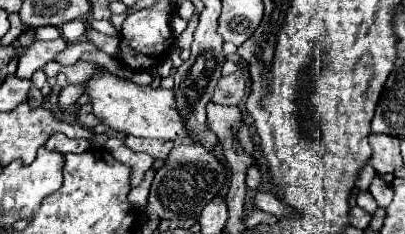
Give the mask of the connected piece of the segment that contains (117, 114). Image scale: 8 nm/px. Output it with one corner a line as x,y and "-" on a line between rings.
99,73
83,83
85,95
89,97
93,105
93,115
101,119
101,123
109,125
111,129
133,135
133,137
155,137
155,139
165,139
165,141
175,141
175,139
185,139
187,129
181,123
181,117
175,109
175,99
171,89
153,89
153,87
143,87
133,81
119,79
113,73

